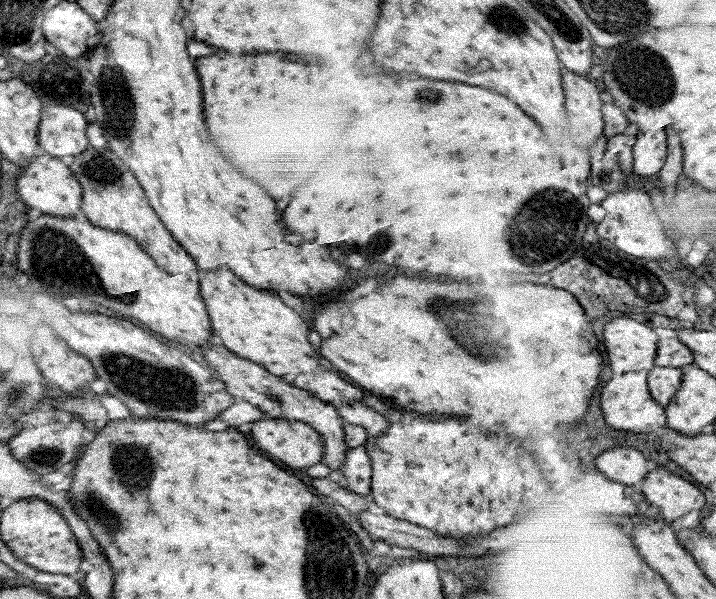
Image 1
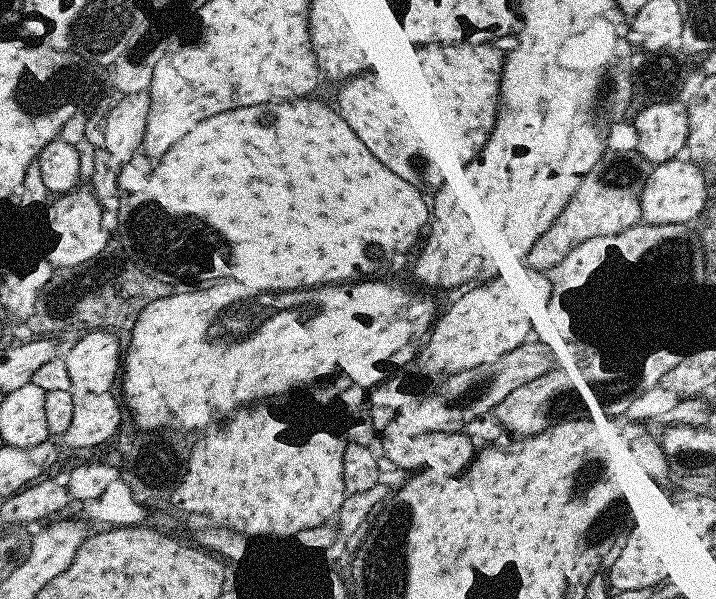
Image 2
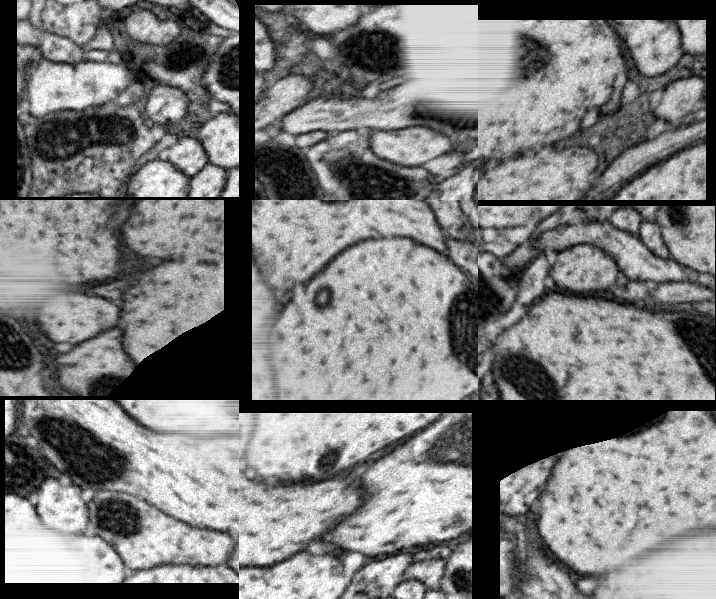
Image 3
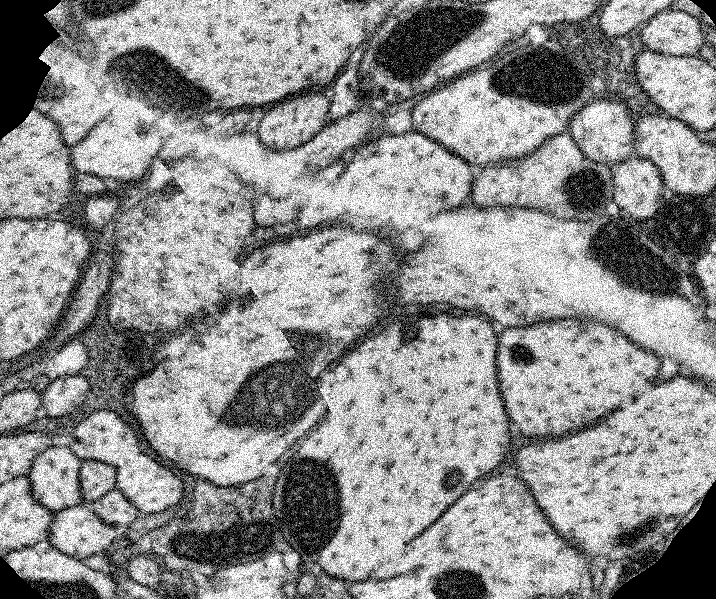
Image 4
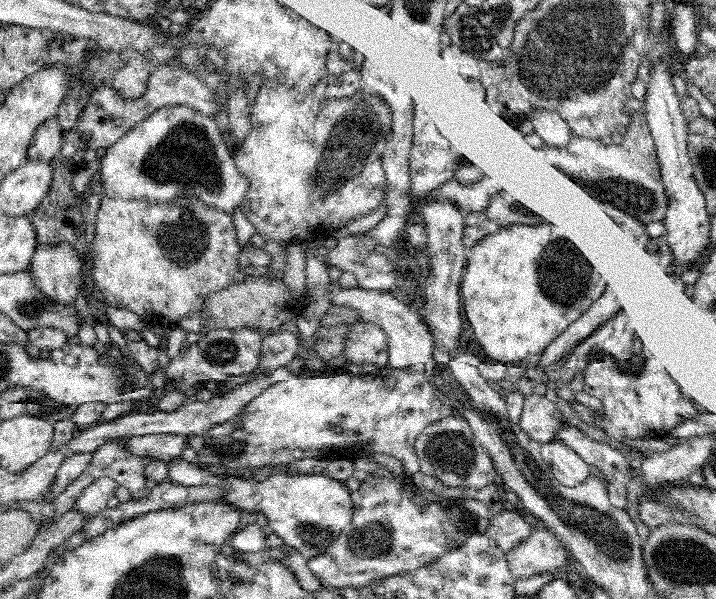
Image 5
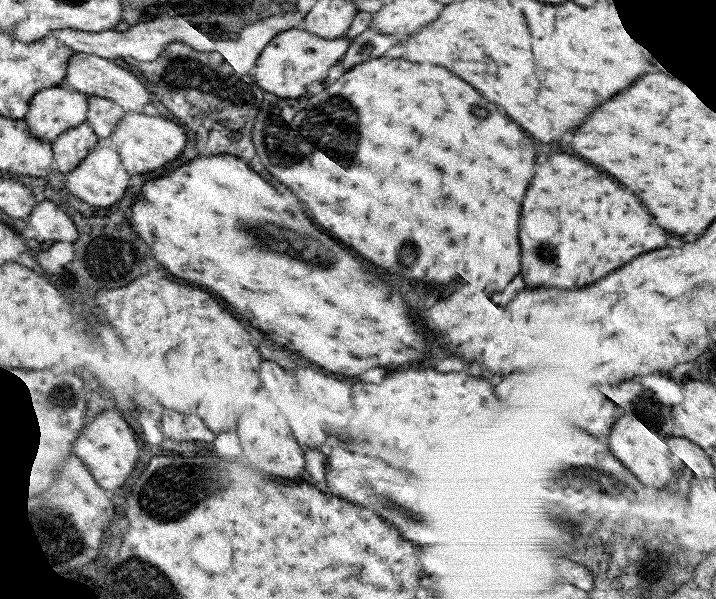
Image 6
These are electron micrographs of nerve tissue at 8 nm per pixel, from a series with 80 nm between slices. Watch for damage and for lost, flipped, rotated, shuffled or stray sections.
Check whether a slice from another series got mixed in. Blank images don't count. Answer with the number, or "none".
5

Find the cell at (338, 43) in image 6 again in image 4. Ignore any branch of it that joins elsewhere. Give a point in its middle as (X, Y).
(267, 585)

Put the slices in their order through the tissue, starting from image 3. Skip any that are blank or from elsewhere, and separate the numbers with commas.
3, 4, 1, 2, 6

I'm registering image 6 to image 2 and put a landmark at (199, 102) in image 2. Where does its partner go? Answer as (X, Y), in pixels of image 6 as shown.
(452, 52)

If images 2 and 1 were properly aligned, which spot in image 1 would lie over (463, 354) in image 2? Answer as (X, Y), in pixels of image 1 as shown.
(269, 349)

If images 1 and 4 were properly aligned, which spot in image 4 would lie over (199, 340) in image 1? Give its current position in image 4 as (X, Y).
(430, 111)

